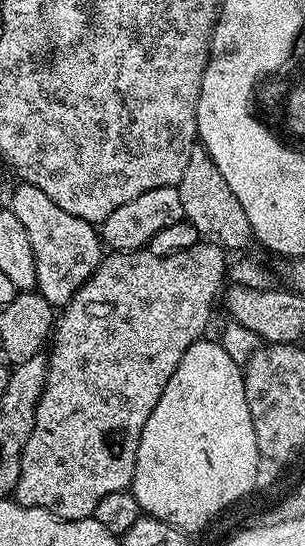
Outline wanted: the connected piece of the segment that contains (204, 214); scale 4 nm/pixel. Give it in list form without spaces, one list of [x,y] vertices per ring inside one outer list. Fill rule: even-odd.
[[[200,145],[192,149],[192,157],[188,157],[188,165],[184,169],[184,177],[180,177],[177,186],[180,193],[180,205],[184,205],[184,219],[199,231],[203,240],[218,244],[227,252],[233,253],[241,247],[252,243],[248,213],[236,201],[236,193],[228,186],[228,181],[216,169],[216,161]]]

